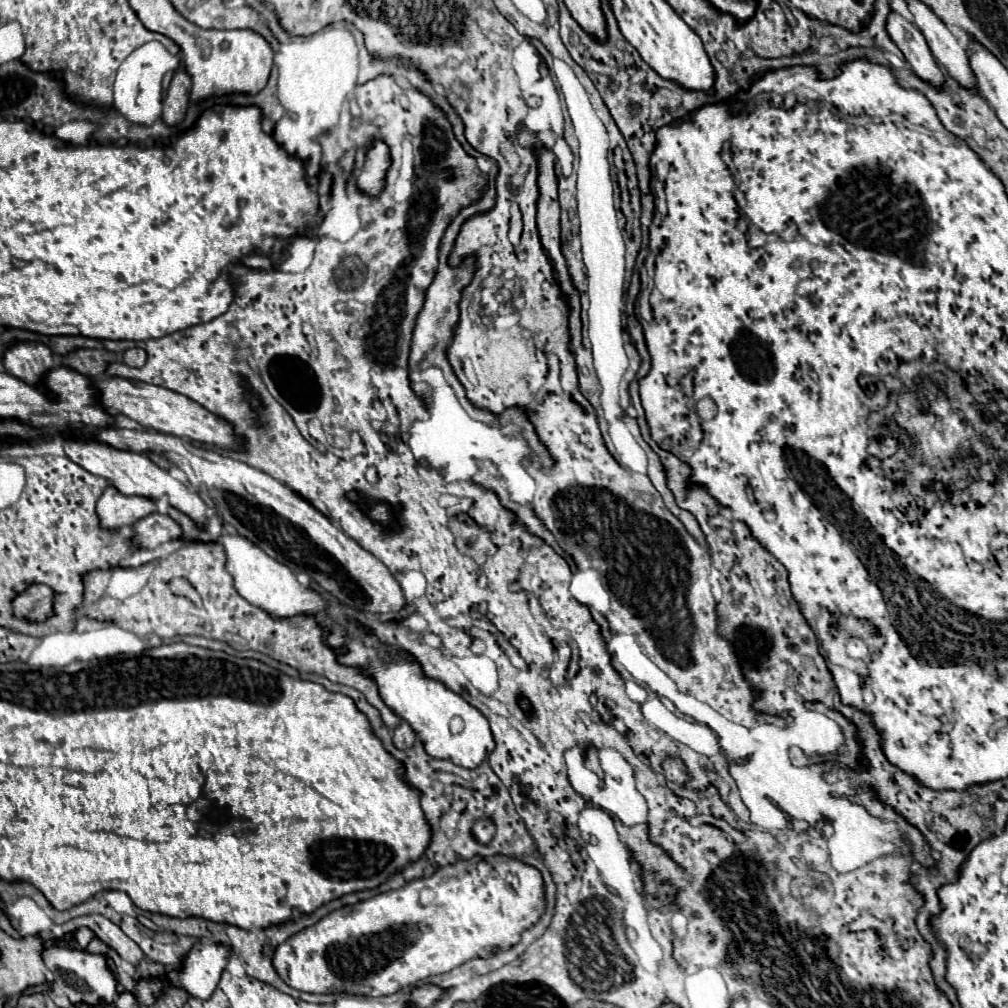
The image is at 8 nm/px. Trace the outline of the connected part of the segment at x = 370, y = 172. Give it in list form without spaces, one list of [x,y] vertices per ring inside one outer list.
[[[371,140],[365,154],[365,162],[355,178],[357,190],[361,190],[367,196],[379,196],[385,188],[385,176],[389,166],[391,166],[389,146],[383,140]]]

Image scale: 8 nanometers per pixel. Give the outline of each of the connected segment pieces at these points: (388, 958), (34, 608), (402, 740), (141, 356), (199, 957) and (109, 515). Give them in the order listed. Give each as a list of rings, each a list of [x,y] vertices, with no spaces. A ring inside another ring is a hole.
[[[471,858],[439,868],[431,878],[413,880],[399,890],[391,890],[353,906],[343,906],[315,926],[301,930],[275,948],[273,968],[285,984],[313,994],[363,994],[389,996],[399,988],[417,984],[427,976],[449,972],[469,958],[491,956],[495,948],[509,948],[519,942],[521,932],[531,928],[543,914],[541,874],[513,858]]]
[[[29,584],[23,592],[19,592],[13,600],[13,614],[21,620],[43,622],[53,616],[55,592],[47,584]]]
[[[401,722],[395,732],[393,732],[393,742],[399,750],[407,750],[413,746],[413,742],[417,740],[417,734],[413,732],[413,728],[407,722]]]
[[[129,348],[127,352],[123,352],[123,362],[127,366],[143,366],[147,360],[147,352],[143,348]]]
[[[195,944],[183,962],[183,970],[169,974],[169,984],[187,990],[199,1000],[209,1000],[229,956],[223,946]]]
[[[107,486],[97,502],[97,514],[101,526],[105,528],[123,528],[135,524],[147,514],[157,510],[157,502],[145,496],[125,496],[115,486]]]

